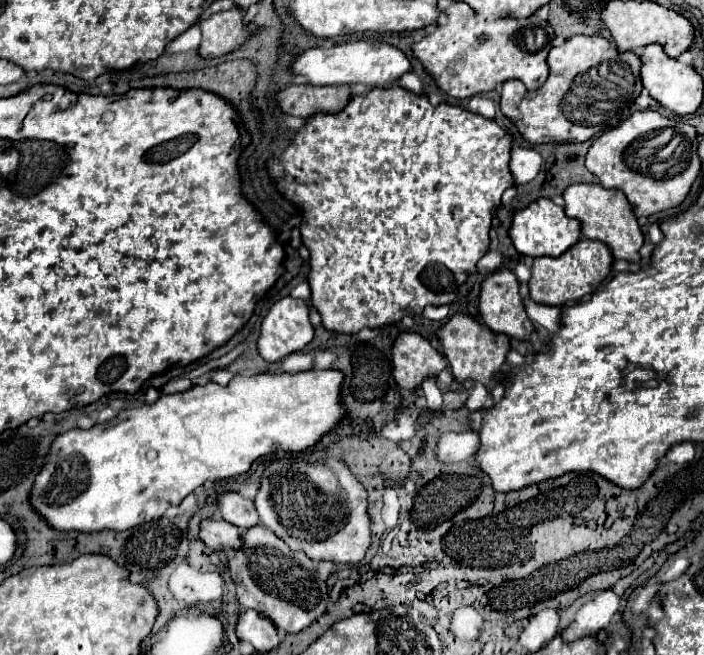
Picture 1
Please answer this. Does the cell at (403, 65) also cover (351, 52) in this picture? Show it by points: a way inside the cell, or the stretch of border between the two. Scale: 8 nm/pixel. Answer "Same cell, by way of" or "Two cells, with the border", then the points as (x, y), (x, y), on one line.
Same cell, by way of (386, 55), (355, 56)

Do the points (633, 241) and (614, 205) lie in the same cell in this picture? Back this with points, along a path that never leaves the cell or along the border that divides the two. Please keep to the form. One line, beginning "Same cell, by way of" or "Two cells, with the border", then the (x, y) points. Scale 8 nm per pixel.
Same cell, by way of (635, 238)

